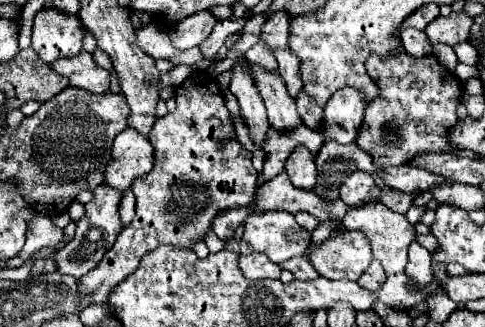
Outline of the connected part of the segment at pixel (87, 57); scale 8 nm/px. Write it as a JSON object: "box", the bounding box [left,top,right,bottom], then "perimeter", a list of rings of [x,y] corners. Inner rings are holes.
{"box":[51,51,109,93],"perimeter":[[[81,51],[79,57],[57,61],[51,65],[59,75],[65,75],[71,81],[71,87],[79,87],[91,93],[107,93],[109,91],[109,71],[99,67],[93,61],[93,55]]]}

